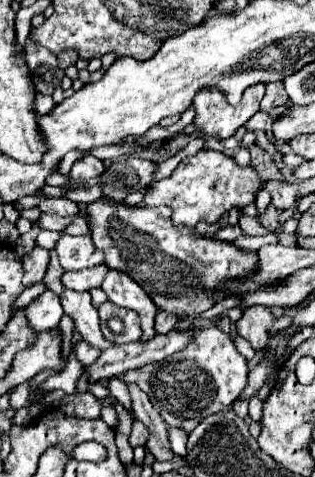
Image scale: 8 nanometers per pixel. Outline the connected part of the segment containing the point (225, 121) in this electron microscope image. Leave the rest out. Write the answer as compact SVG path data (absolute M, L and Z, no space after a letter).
M254 84L244 92L238 106L230 106L228 102L224 102L220 92L200 90L200 94L196 94L194 98L196 118L192 124L206 136L214 136L220 140L230 138L260 110L264 92L264 84Z

